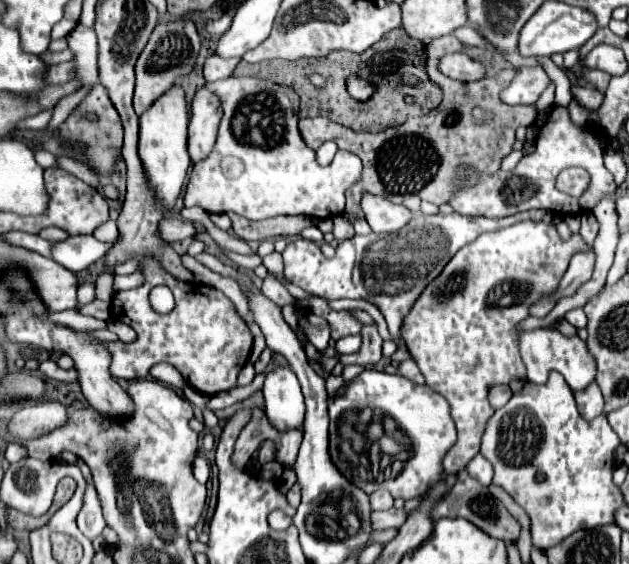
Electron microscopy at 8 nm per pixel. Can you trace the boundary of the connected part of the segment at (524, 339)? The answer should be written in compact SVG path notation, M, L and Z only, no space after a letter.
M556 327L524 331L524 333L520 333L518 349L520 349L520 357L526 367L526 377L532 383L544 383L552 369L558 371L572 389L584 389L590 381L594 381L594 375L596 375L594 359L588 353L586 343L578 335L566 337Z

